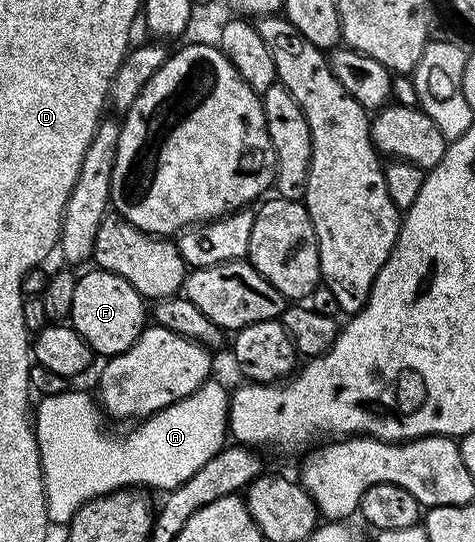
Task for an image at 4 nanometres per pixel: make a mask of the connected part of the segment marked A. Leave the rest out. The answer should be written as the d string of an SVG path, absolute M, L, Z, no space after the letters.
M216 378L209 379L197 392L192 392L186 398L182 398L178 402L174 402L170 406L166 406L162 410L158 410L152 416L145 416L143 420L139 421L128 433L123 436L120 432L111 432L110 429L104 425L106 421L105 413L102 411L99 403L95 399L92 400L84 392L75 392L69 390L62 394L54 394L53 396L45 396L39 402L40 405L35 405L34 408L34 427L36 429L36 441L40 447L40 462L46 466L46 499L48 501L48 519L53 525L61 524L67 526L71 519L74 518L75 512L84 504L90 502L92 499L98 499L100 496L109 495L114 491L120 489L135 489L139 486L144 490L151 490L150 488L161 488L161 493L167 494L173 488L182 486L182 482L186 482L186 478L190 478L190 474L194 474L194 470L199 470L200 467L210 462L210 458L214 458L214 454L218 454L226 447L226 441L229 439L230 433L228 430L228 401L230 399L229 389L224 389L222 385L216 381Z

